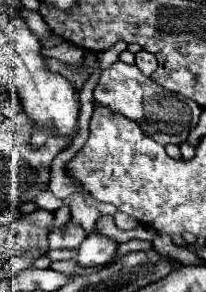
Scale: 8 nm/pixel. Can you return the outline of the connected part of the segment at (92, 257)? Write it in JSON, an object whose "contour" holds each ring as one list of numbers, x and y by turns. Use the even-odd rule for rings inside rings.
{"contour":[[92,233,80,245,76,261,80,267,102,267,116,255,116,249,116,241,102,233]]}

